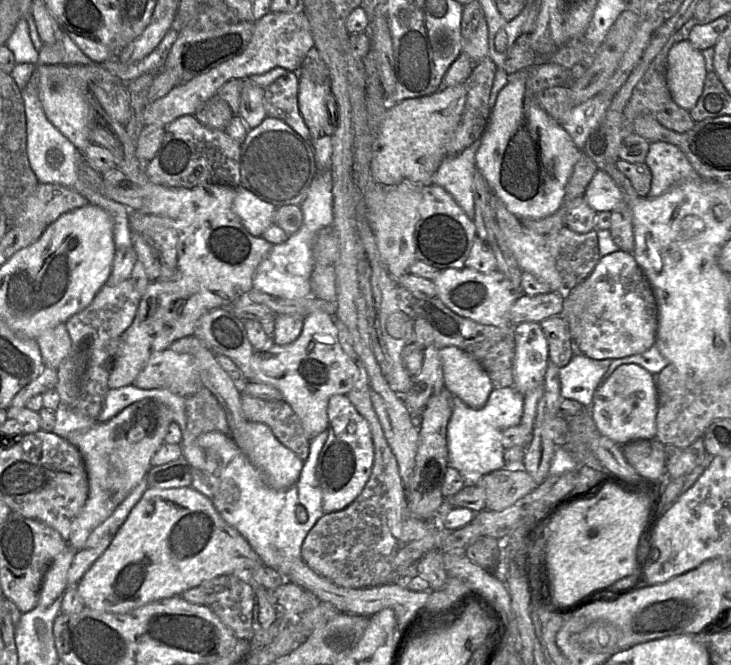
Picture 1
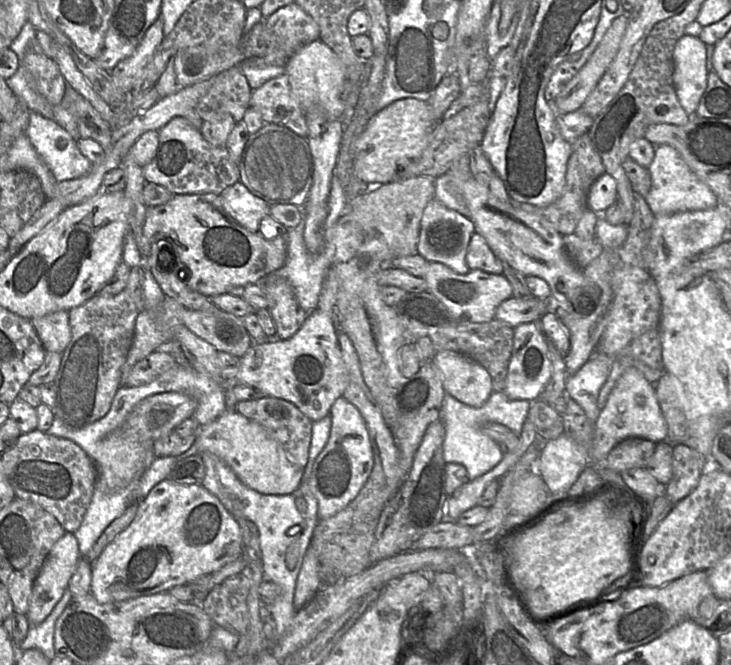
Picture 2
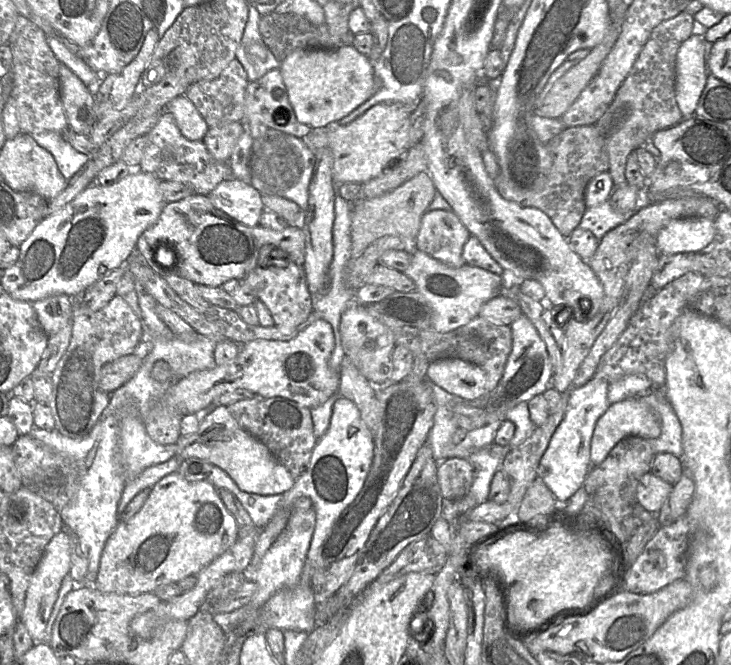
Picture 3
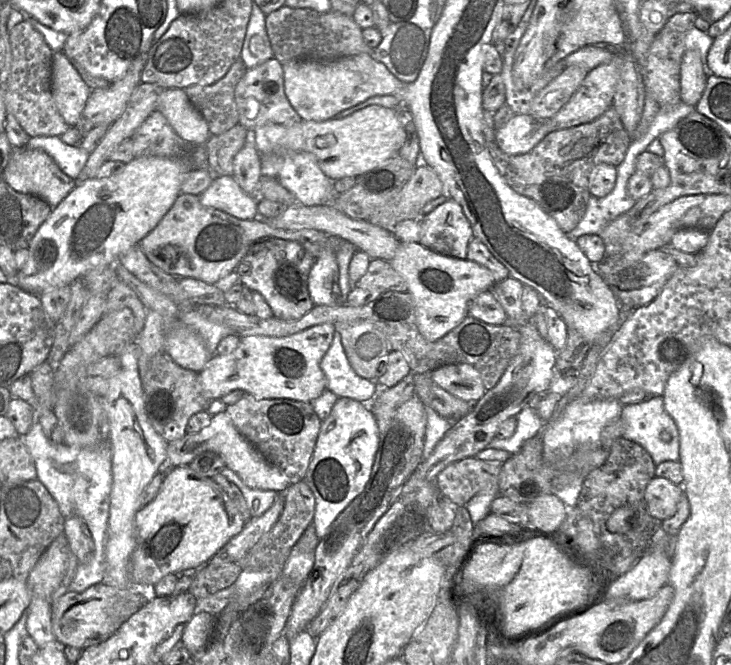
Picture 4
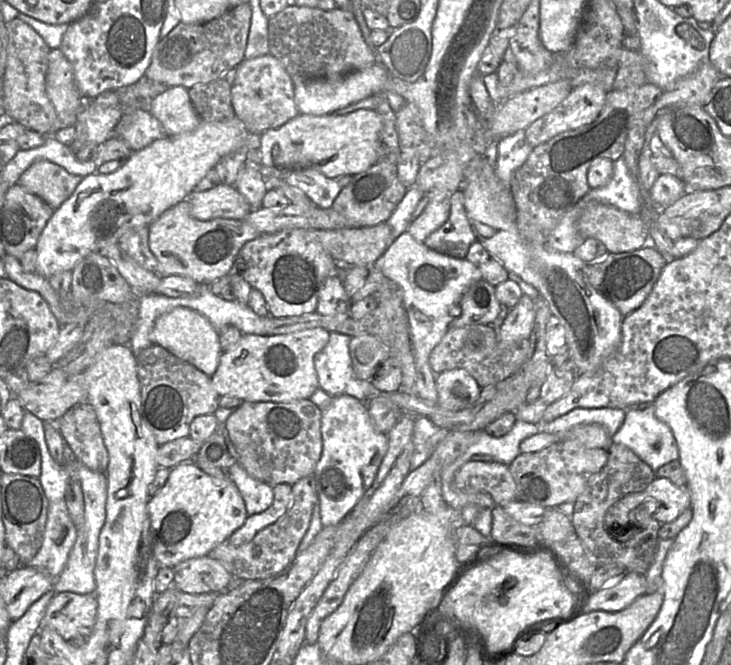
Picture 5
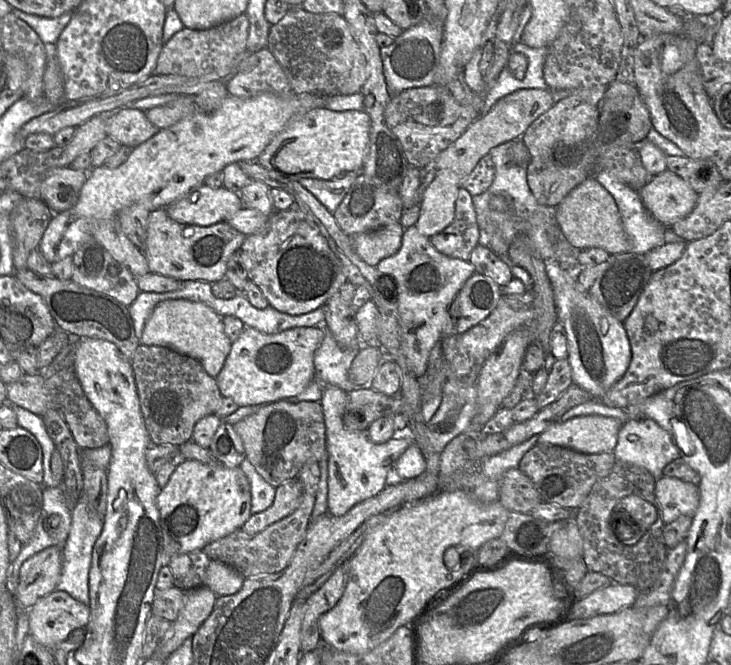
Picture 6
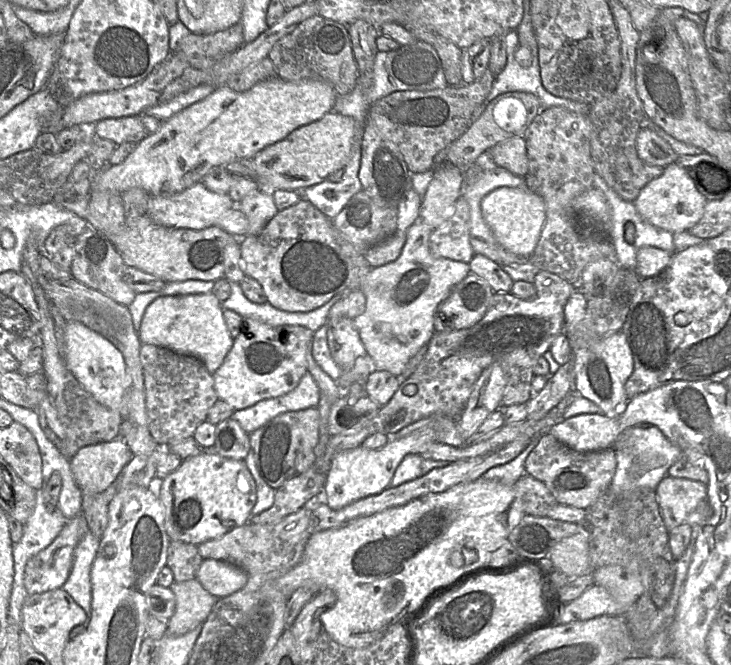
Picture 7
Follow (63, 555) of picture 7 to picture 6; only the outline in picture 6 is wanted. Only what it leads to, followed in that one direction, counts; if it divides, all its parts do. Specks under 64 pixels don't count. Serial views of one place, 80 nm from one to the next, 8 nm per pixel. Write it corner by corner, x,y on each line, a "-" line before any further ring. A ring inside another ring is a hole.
50,546
23,563
15,594
18,610
28,611
40,598
56,590
61,578
62,548

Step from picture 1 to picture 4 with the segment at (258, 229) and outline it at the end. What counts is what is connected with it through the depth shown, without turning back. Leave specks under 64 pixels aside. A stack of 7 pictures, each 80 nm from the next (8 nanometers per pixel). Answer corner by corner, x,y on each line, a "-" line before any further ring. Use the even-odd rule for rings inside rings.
232,176
214,177
211,186
199,197
202,205
238,219
258,218
258,196
245,193

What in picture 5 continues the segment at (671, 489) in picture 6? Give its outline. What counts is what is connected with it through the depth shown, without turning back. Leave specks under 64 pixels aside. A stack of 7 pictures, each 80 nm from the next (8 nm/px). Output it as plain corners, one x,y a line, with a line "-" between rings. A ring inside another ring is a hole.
655,477
645,492
653,504
653,516
661,524
673,521
685,509
691,507
688,487
677,486
664,477

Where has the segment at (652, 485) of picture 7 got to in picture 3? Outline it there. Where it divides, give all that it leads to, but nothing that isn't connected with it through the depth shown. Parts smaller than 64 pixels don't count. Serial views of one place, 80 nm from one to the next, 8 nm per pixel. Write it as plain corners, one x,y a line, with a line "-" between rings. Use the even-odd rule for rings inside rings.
653,390
647,396
642,396
656,412
660,424
661,434
654,439
648,439
655,454
671,453
677,457
682,456
682,427
671,404
663,391

